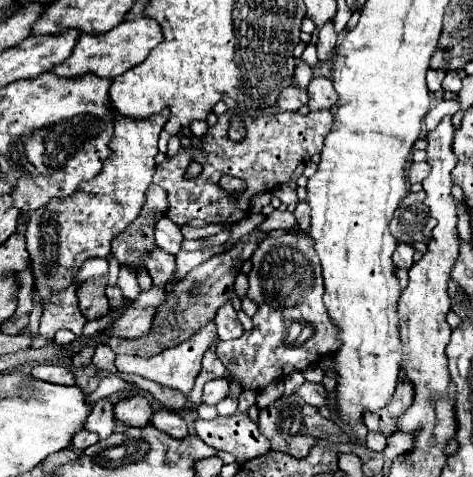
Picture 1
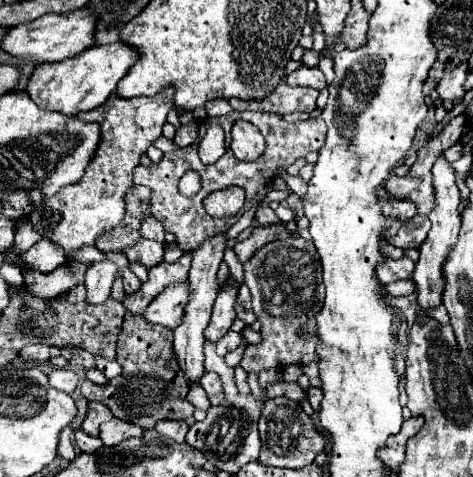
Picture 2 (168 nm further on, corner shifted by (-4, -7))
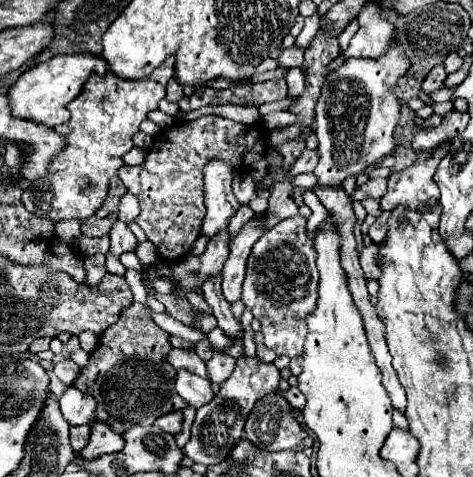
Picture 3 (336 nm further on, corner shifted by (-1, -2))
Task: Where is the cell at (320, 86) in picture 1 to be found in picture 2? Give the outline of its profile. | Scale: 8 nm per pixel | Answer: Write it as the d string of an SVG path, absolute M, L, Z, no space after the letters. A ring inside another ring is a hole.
M301 65L299 69L295 69L295 71L287 77L287 83L293 85L293 87L297 87L297 85L307 85L307 87L313 87L313 89L317 89L317 91L327 89L327 81L325 81L323 73L319 71L319 67L309 69L309 67Z

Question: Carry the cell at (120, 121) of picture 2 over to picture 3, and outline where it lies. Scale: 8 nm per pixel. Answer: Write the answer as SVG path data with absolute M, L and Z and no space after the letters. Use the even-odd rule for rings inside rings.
M168 56L148 78L140 78L140 80L126 80L120 78L116 74L112 74L110 70L100 76L100 74L90 74L88 80L84 82L82 92L68 104L70 110L70 120L66 124L56 126L54 130L58 134L64 136L66 144L64 148L58 152L58 156L52 158L52 162L48 164L48 172L42 178L36 178L28 190L24 190L22 194L22 204L32 210L36 216L46 216L46 218L78 218L84 220L88 216L94 214L94 210L98 210L98 206L102 206L106 192L108 192L108 180L112 176L116 176L118 168L124 164L122 156L126 152L132 150L132 134L138 132L140 122L146 120L146 114L150 110L158 108L158 102L166 96L166 84L168 80L174 76L174 56Z

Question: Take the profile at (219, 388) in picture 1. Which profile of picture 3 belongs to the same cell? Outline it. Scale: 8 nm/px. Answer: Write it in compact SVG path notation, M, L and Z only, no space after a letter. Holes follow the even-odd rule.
M170 350L166 360L168 360L170 366L174 366L174 370L190 370L192 374L198 374L198 376L206 378L206 364L198 358L196 352Z

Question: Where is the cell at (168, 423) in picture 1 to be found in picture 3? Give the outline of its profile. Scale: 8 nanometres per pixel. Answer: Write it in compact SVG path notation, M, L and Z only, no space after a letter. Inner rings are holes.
M170 412L170 414L164 414L162 418L156 420L156 426L164 432L170 432L170 434L178 434L182 430L182 412Z

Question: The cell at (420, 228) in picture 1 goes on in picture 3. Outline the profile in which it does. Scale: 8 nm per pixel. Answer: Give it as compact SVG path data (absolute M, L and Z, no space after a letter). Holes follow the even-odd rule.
M382 212L378 218L376 218L376 222L370 226L370 230L368 230L368 236L372 238L372 242L376 242L376 244L380 244L382 240L384 240L384 236L386 236L386 220L388 220L388 212Z

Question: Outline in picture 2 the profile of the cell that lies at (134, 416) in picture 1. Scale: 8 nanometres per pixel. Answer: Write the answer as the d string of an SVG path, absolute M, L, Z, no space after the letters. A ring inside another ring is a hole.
M113 417L111 421L103 423L99 437L101 437L101 441L103 441L107 447L113 447L113 445L117 445L117 443L129 439L129 437L141 437L143 433L145 433L143 427L137 427L137 425L133 425L133 423L127 423L127 421L123 421L123 419Z

